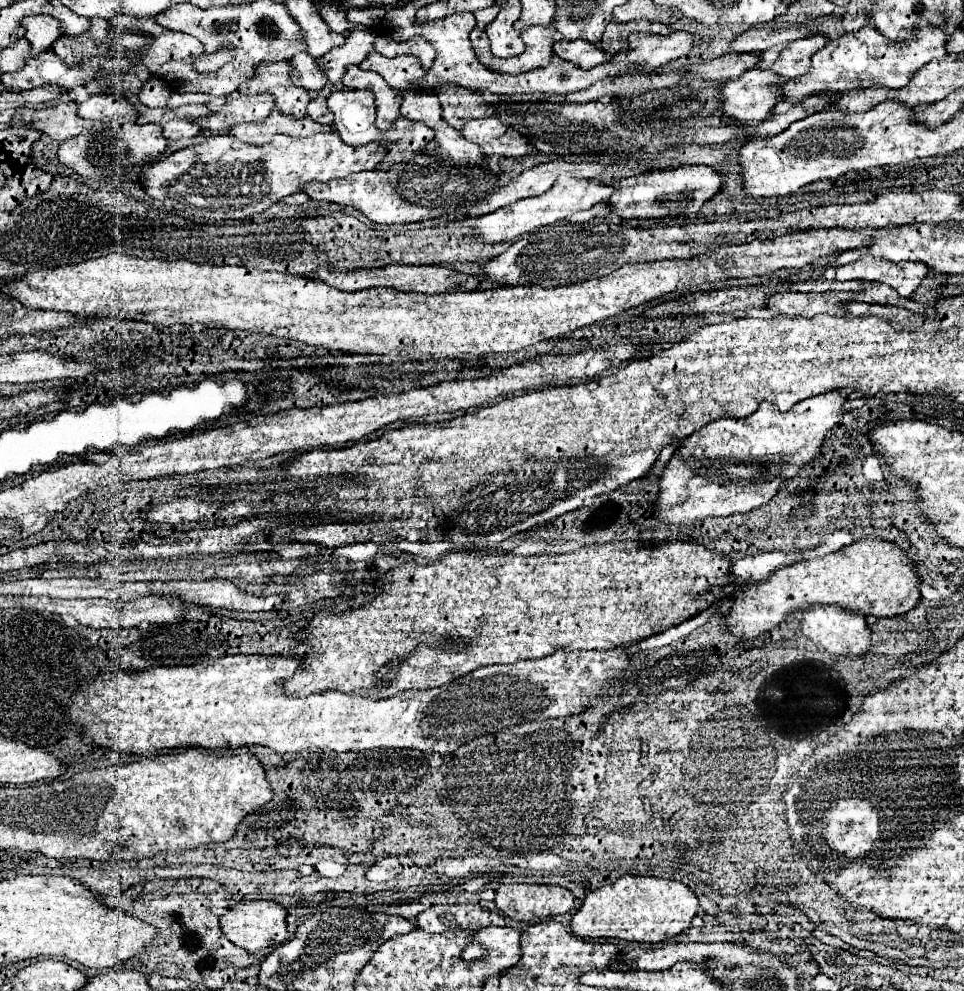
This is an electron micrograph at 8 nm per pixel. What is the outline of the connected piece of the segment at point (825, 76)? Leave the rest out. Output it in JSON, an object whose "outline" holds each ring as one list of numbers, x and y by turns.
{"outline":[[922,22,918,38,914,42,890,42,874,30,874,26,864,26,856,32,846,32,844,36,830,40,822,50,812,56,812,66,808,74,802,74,800,80,788,80,782,84,782,100,800,104,804,98,814,94,830,94,830,92,846,92,854,88,870,88,870,86,886,86,886,88,902,88,910,80,910,74,918,72,924,64,946,56,946,36,942,30,934,26,926,26]]}

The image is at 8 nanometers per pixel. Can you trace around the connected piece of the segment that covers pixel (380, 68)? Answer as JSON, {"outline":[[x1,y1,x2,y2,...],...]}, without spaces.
{"outline":[[373,52,373,57,369,59,371,70,378,72,390,88,414,88,414,82,424,76,422,64,414,56,396,56,396,58,386,58,378,52]]}

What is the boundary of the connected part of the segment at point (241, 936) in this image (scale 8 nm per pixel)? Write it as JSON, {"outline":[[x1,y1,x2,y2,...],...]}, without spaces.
{"outline":[[250,900,250,902,238,902,228,910,226,916,220,918,220,928,224,936,234,942,236,946,244,948,246,952,258,952,264,948,274,948,278,944,284,944,288,940,288,928,286,928,286,916,288,910,272,900]]}

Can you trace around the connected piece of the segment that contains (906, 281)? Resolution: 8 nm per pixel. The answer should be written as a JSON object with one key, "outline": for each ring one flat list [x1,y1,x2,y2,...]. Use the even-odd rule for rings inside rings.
{"outline":[[866,256,852,264,836,268,836,280,872,280,892,286,900,296,908,298,922,278,928,274,928,266,918,262,886,262,884,258]]}

